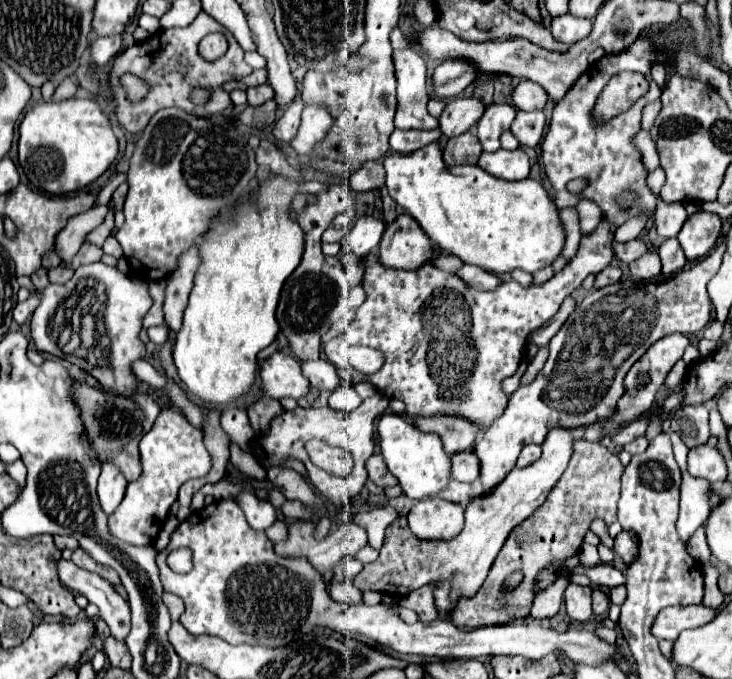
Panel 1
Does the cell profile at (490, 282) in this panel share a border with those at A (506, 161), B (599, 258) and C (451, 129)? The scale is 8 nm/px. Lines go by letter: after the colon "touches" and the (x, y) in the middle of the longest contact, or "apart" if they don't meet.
A: apart
B: touches (482, 290)
C: apart

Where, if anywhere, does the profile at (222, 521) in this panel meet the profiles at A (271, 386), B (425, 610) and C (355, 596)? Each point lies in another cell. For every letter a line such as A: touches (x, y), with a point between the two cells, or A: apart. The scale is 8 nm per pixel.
A: apart
B: touches (427, 621)
C: touches (343, 603)

